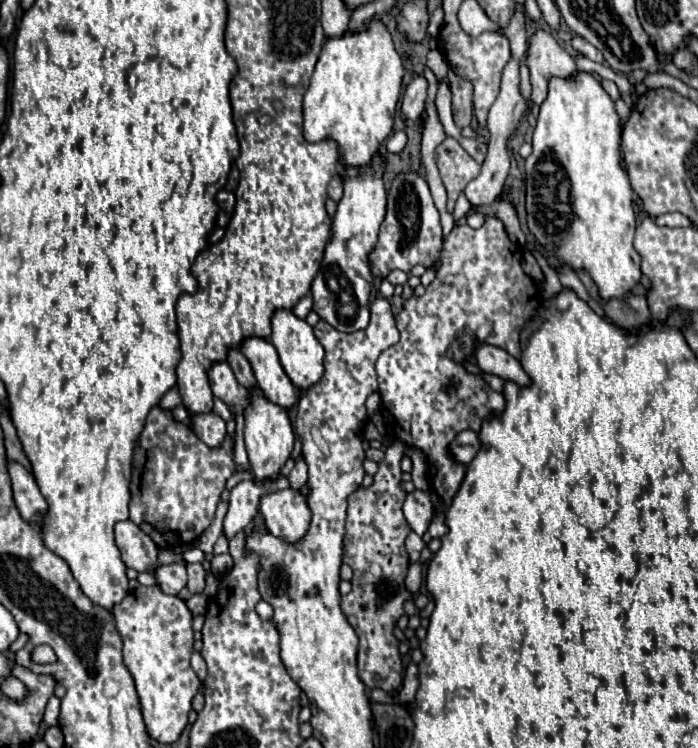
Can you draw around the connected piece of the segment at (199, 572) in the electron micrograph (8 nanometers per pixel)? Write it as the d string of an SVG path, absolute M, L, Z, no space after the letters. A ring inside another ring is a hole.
M188 564L188 590L192 594L204 590L204 568L202 568L202 564Z

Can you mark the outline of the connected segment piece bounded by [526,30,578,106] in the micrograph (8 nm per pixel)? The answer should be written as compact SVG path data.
M536 30L528 42L528 68L532 82L532 100L542 104L548 96L550 78L574 78L578 74L576 62L570 58L568 50L560 46L548 32Z

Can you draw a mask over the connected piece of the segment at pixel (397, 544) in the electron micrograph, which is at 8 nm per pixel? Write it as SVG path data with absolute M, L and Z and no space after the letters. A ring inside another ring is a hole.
M394 442L388 446L384 460L378 464L374 484L370 488L358 488L348 498L348 518L344 534L344 558L342 562L352 568L352 592L340 596L342 612L348 624L360 638L358 646L358 676L368 688L380 688L384 692L396 692L402 686L402 660L398 652L398 640L394 626L404 616L404 602L412 600L404 580L408 574L406 536L410 534L408 522L402 514L406 492L402 490L400 460L404 456L404 444Z

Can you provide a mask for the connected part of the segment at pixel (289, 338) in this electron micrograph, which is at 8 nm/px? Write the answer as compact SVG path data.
M276 312L276 316L272 318L270 342L276 346L282 368L298 390L304 392L312 388L324 376L324 348L316 340L312 328L304 320L296 318L294 312Z

